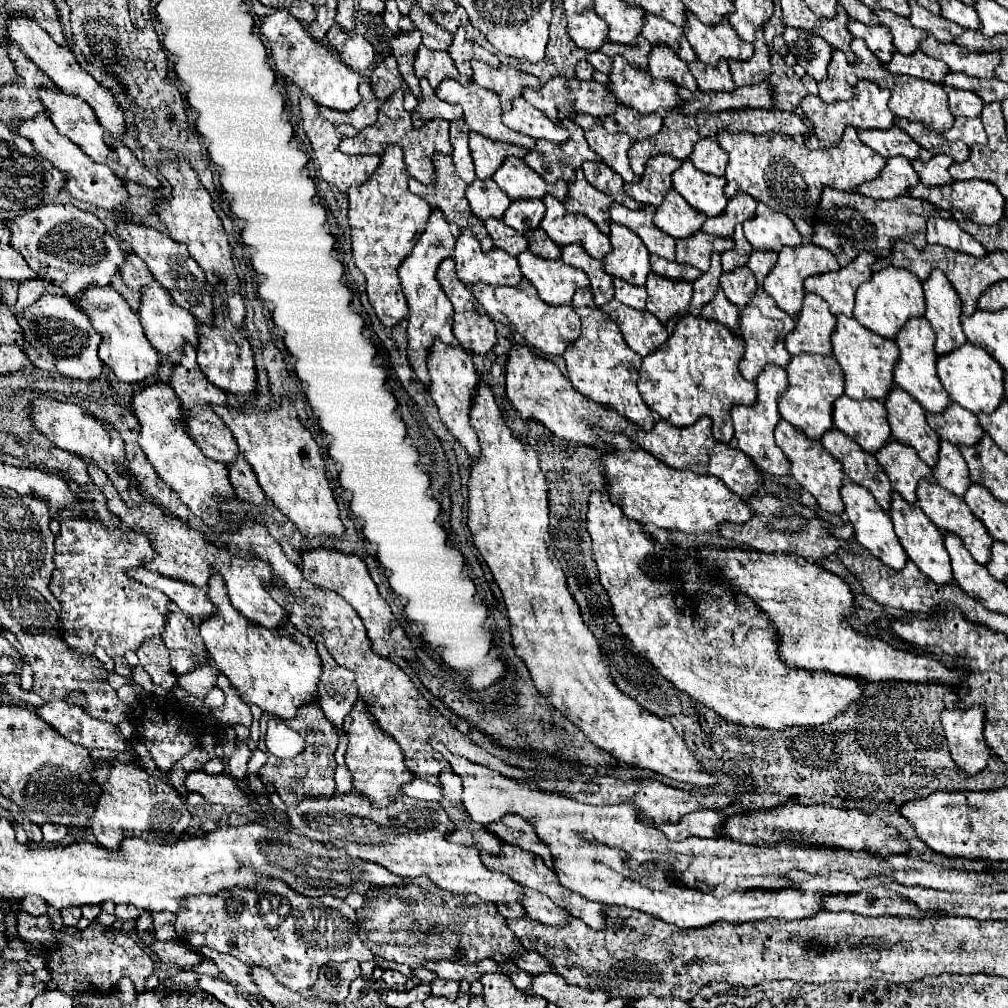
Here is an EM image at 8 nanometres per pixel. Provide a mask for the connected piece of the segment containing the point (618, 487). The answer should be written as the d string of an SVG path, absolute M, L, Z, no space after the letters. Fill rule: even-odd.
M598 429L600 437L614 447L604 459L604 475L610 483L608 495L628 519L642 525L654 523L660 529L684 531L684 533L716 533L720 523L746 523L752 517L748 503L734 495L718 477L696 475L690 471L676 471L650 453L646 453L638 443L630 441L622 433L608 433Z

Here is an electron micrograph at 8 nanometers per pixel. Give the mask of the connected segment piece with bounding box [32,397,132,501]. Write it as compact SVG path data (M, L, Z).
M40 397L34 401L32 419L34 419L36 429L42 435L46 435L56 447L60 447L72 455L78 455L82 459L92 459L108 475L108 479L114 483L114 487L120 491L120 497L124 501L132 501L132 497L130 497L132 477L130 477L126 453L124 453L126 445L124 445L122 435L114 427L104 425L90 413L82 411L82 407L76 407L72 403L60 403L60 401L46 399L46 397Z

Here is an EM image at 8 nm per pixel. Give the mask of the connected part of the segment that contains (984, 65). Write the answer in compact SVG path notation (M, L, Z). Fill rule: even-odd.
M932 35L920 41L920 51L924 51L928 57L940 59L948 65L950 71L966 73L970 77L990 79L994 77L994 69L1000 61L1000 51L970 51L956 43L942 43L936 41Z

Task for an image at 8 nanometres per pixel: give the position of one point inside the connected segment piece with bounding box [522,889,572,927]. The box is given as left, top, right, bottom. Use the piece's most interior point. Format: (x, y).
(539, 907)

